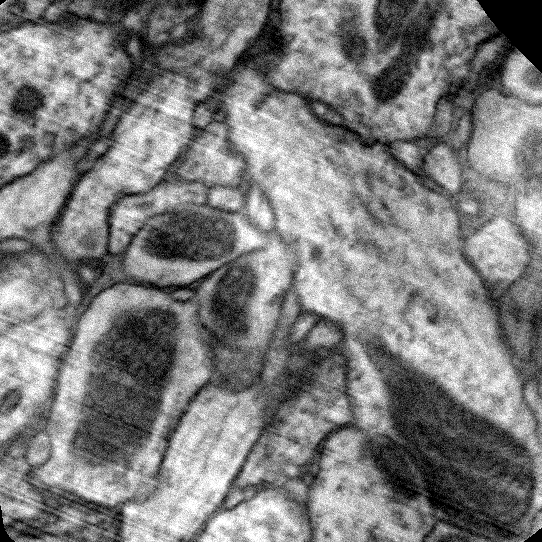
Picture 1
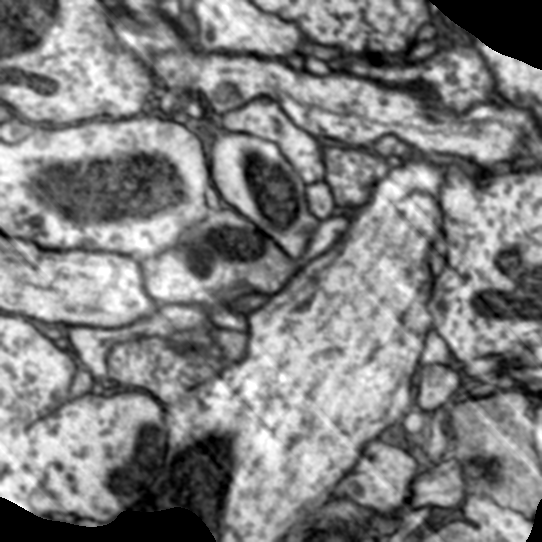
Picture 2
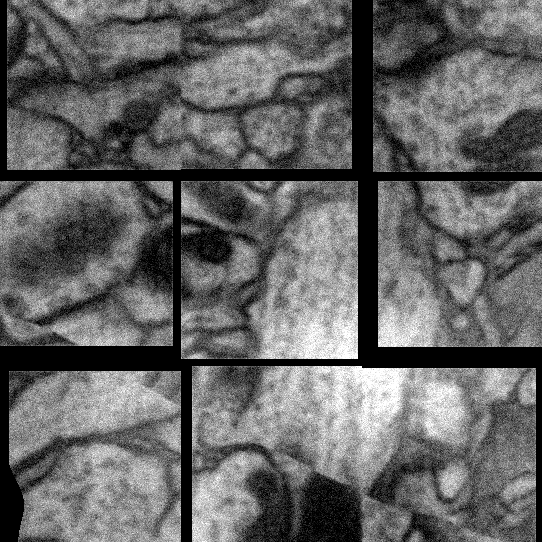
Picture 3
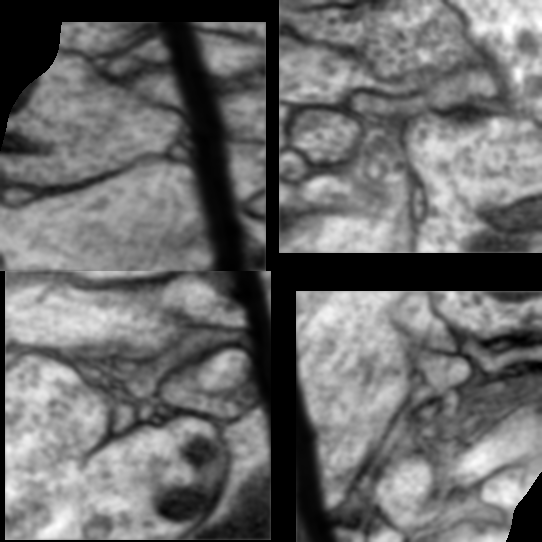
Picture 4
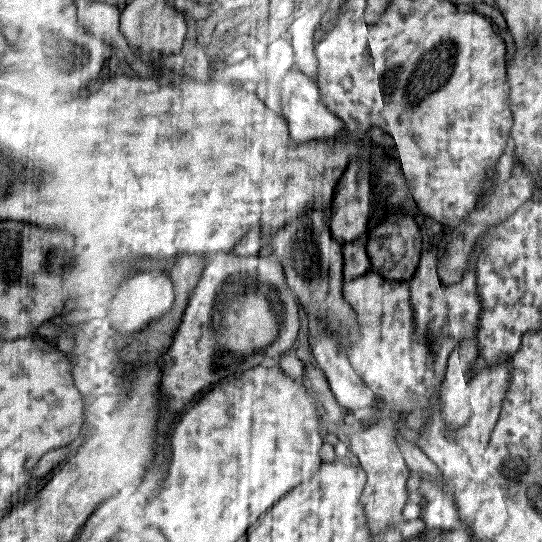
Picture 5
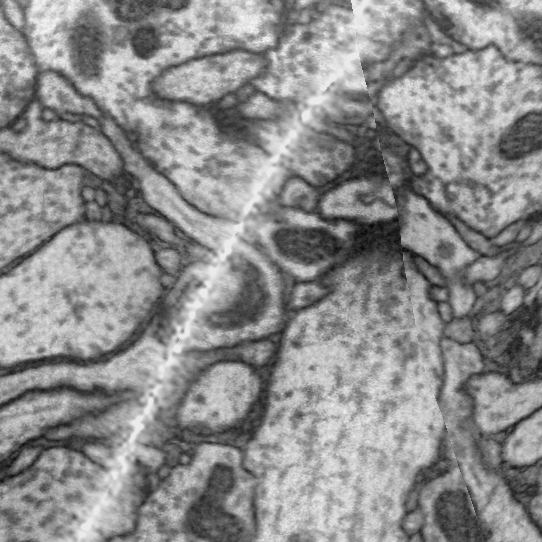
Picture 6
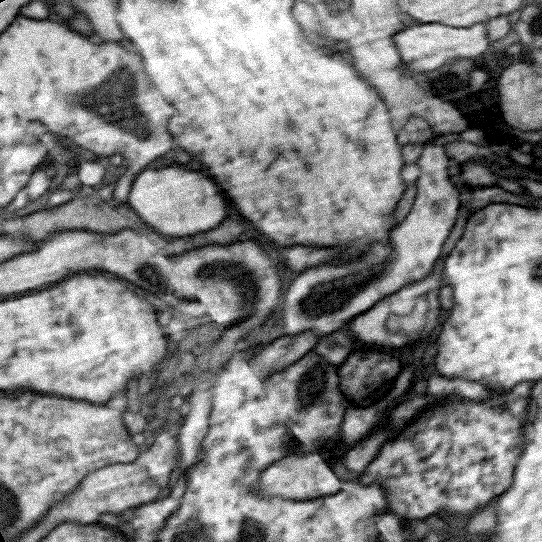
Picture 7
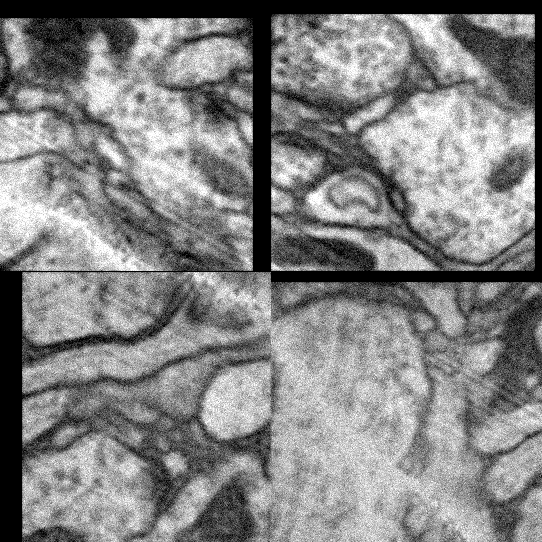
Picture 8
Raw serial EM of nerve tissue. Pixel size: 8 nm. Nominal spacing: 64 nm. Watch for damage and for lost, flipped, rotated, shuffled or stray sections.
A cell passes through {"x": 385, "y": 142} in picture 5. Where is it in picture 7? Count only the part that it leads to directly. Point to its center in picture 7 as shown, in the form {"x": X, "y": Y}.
{"x": 446, "y": 298}

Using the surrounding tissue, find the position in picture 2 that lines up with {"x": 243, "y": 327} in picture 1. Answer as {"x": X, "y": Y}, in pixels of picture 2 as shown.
{"x": 209, "y": 268}

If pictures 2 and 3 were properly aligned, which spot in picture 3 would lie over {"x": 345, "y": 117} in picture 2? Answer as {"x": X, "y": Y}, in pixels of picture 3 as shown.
{"x": 237, "y": 80}

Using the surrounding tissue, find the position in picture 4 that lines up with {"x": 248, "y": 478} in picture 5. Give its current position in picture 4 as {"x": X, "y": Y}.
{"x": 102, "y": 217}

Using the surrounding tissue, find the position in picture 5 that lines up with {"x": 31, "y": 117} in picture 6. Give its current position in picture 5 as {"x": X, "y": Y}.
{"x": 405, "y": 528}

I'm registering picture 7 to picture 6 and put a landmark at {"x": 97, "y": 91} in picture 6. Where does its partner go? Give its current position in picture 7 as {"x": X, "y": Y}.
{"x": 189, "y": 515}

